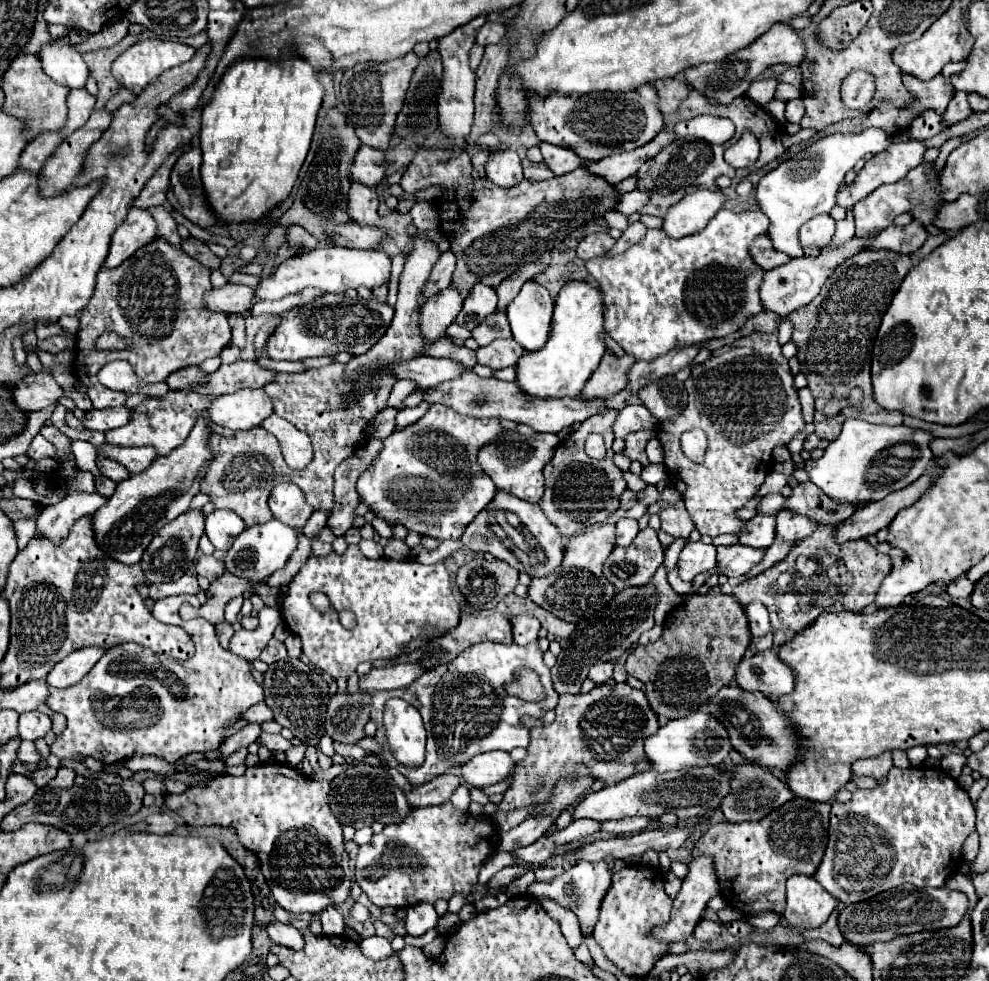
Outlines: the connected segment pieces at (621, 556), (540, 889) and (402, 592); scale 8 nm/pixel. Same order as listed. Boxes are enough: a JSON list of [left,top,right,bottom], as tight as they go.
[[603,527,663,591],[527,861,611,933],[281,545,461,679]]

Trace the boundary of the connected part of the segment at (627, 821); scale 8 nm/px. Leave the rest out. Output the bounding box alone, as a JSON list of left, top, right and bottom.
[601,817,649,835]

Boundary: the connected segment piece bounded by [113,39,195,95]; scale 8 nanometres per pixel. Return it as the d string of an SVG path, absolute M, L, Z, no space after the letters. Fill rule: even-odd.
M145 39L135 43L131 49L123 51L115 63L113 63L113 75L115 79L125 85L127 89L131 89L133 93L141 93L149 83L153 83L155 79L159 79L161 73L183 65L187 61L191 61L195 55L195 47L185 45L185 43L175 43L175 41L161 41L161 39Z

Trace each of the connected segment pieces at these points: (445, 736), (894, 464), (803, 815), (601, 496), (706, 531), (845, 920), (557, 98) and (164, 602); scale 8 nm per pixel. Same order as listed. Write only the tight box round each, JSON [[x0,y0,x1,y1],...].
[[371,643,557,785],[805,419,933,503],[693,799,831,915],[539,409,627,535],[659,331,805,537],[839,883,967,945],[531,85,663,161],[47,595,263,763]]

